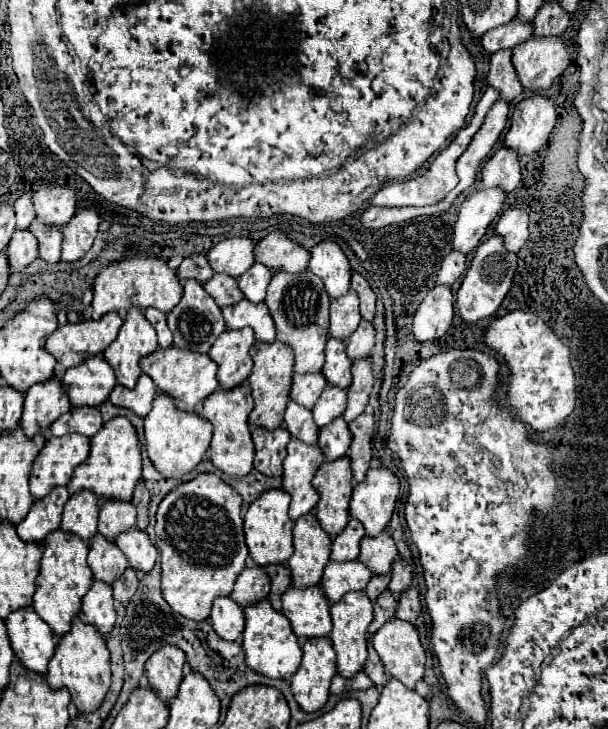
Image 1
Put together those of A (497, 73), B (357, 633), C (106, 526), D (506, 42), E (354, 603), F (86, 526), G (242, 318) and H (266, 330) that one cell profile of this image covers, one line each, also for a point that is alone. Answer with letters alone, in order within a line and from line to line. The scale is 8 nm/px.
A
B E
C
D
F
G H

